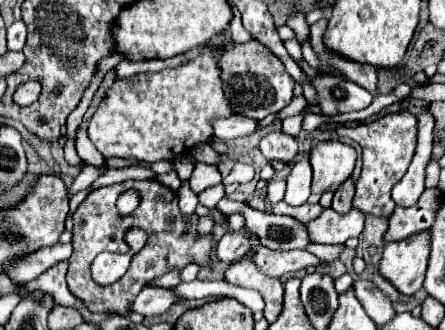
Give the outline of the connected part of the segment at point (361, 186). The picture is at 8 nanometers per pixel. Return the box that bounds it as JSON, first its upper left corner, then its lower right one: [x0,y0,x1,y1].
[335,112,417,218]

